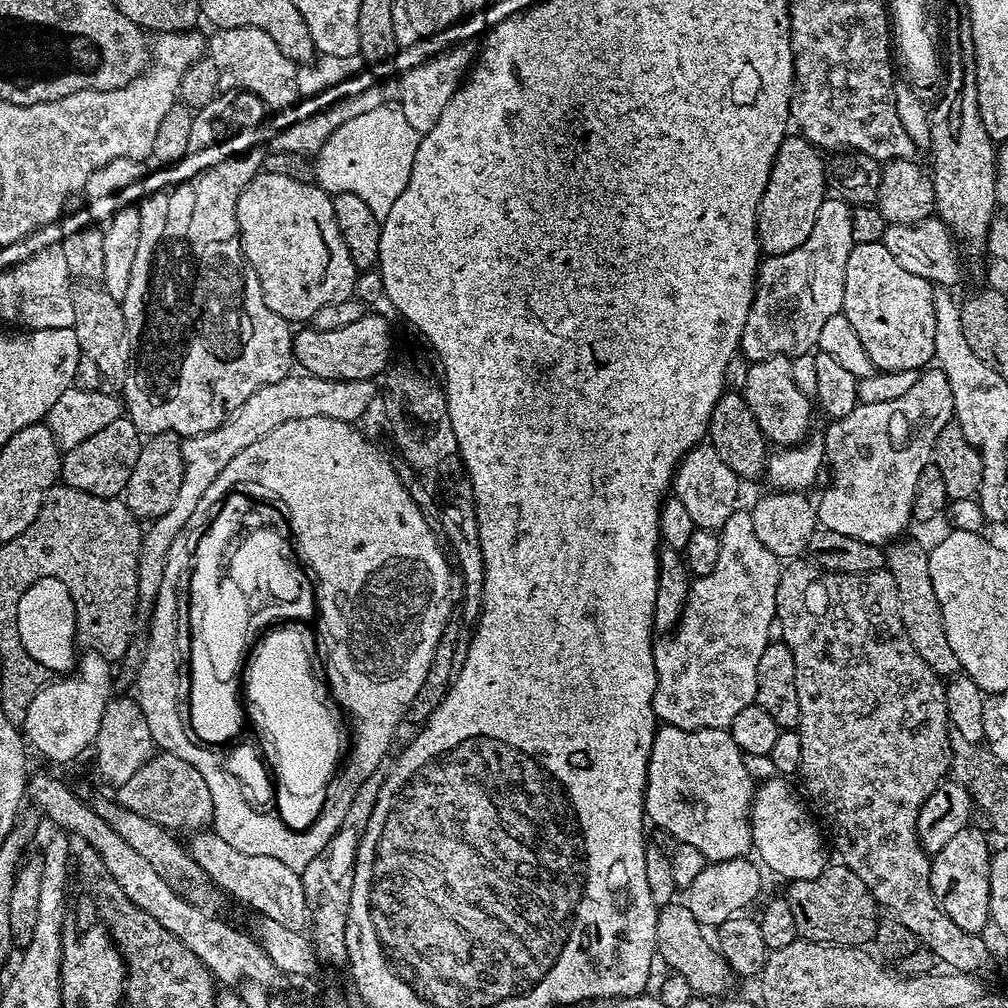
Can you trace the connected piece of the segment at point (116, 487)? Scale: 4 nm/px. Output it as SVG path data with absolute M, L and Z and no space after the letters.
M122 414L114 422L110 422L110 426L98 430L98 434L90 434L86 442L78 442L78 446L63 453L60 480L65 485L85 491L86 494L97 495L100 499L119 497L126 482L130 482L130 474L134 474L134 462L138 462L141 447L141 432L127 415Z

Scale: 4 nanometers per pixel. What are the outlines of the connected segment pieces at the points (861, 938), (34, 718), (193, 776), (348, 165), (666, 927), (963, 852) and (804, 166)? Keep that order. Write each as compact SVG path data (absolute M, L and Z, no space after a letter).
M842 862L829 863L818 878L794 880L787 885L786 898L794 914L796 935L825 945L864 946L875 941L878 905L866 882Z
M85 651L79 657L71 674L56 678L52 684L45 683L40 692L30 702L30 710L26 710L26 718L22 725L23 735L27 743L32 744L50 760L64 762L80 756L91 749L96 742L96 735L102 726L102 714L106 714L106 706L113 699L112 668L113 665L98 653Z
M163 750L151 756L135 772L134 778L118 789L118 799L122 806L172 830L204 830L212 824L214 802L210 798L210 786L206 786L206 778L202 778L202 774L198 774L190 762L182 762L182 758Z
M381 106L369 110L338 127L315 153L316 183L329 194L358 194L358 198L362 198L362 202L370 206L374 218L382 222L386 214L390 214L394 202L398 202L398 194L402 194L402 190L406 190L410 182L410 172L414 170L414 154L418 154L420 137L421 133L416 132L410 122L406 122L406 114L402 114L399 107Z
M687 903L665 904L657 911L656 948L659 959L664 960L673 973L681 975L697 997L720 998L728 992L726 990L734 981L734 973L719 948L704 934L705 929L695 920Z
M975 826L958 830L940 852L931 857L932 873L928 881L932 884L932 893L940 909L962 930L980 934L990 922L990 847L988 840Z
M799 134L785 135L780 143L756 215L756 237L760 239L760 250L765 257L786 254L810 238L818 206L822 206L826 198L824 160L820 156L823 156L821 149Z

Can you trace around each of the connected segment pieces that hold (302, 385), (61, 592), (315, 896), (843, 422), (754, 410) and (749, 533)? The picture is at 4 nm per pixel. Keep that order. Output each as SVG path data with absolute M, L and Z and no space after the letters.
M291 374L282 378L281 381L262 385L260 389L254 391L254 394L250 394L250 398L247 398L246 402L216 429L200 433L197 436L187 437L181 443L180 461L184 464L184 473L182 474L182 486L178 486L178 498L174 498L174 506L170 510L166 510L164 516L161 516L159 520L151 521L149 528L152 529L149 530L148 528L141 538L141 548L137 555L136 584L141 601L155 601L158 590L162 586L162 578L166 570L166 558L170 554L170 546L176 541L176 535L182 530L182 526L186 526L190 514L194 514L194 510L198 506L202 494L206 494L206 490L210 490L210 486L214 486L214 478L218 478L218 474L222 470L226 470L226 466L230 466L230 461L233 458L238 458L238 454L242 454L242 450L246 450L246 446L254 446L254 442L258 442L258 438L266 438L266 434L270 434L270 430L282 426L282 422L290 422L298 418L318 418L319 416L325 416L326 418L334 418L335 420L356 422L356 419L371 406L372 399L375 396L377 399L378 396L378 384L376 386L377 381L375 379L318 380L315 376L307 374L299 375Z
M44 577L25 591L24 598L18 604L18 630L23 648L45 671L64 674L73 669L76 662L74 642L76 643L77 630L70 592L64 582Z
M378 771L366 778L356 787L356 796L352 799L350 810L337 830L336 837L328 844L322 854L310 862L300 872L302 890L308 903L307 919L312 920L310 939L316 955L328 964L344 964L348 959L346 946L346 930L348 929L348 911L350 910L350 894L354 890L354 870L356 855L360 845L360 835L366 830L366 822L370 822L370 814L374 810L374 802L378 802L378 794L384 785L385 773Z
M938 366L925 369L918 380L899 398L888 402L859 403L850 414L829 423L824 441L825 459L830 470L828 488L817 501L817 523L825 530L858 538L867 544L884 546L901 537L909 527L918 476L931 461L933 442L953 421L953 390Z
M783 354L754 360L747 365L748 373L744 376L742 395L750 406L750 414L754 414L758 426L764 431L765 440L776 446L803 444L810 436L808 427L812 424L814 404L809 397L809 401L804 397L803 390L791 376L792 364L793 361Z
M736 510L719 533L718 562L709 576L691 581L688 601L680 613L673 636L657 639L652 646L656 667L654 710L660 724L678 726L682 730L703 728L731 729L734 717L756 698L758 686L758 658L766 650L767 634L776 619L776 595L780 581L781 561L758 540L754 532L751 511Z

